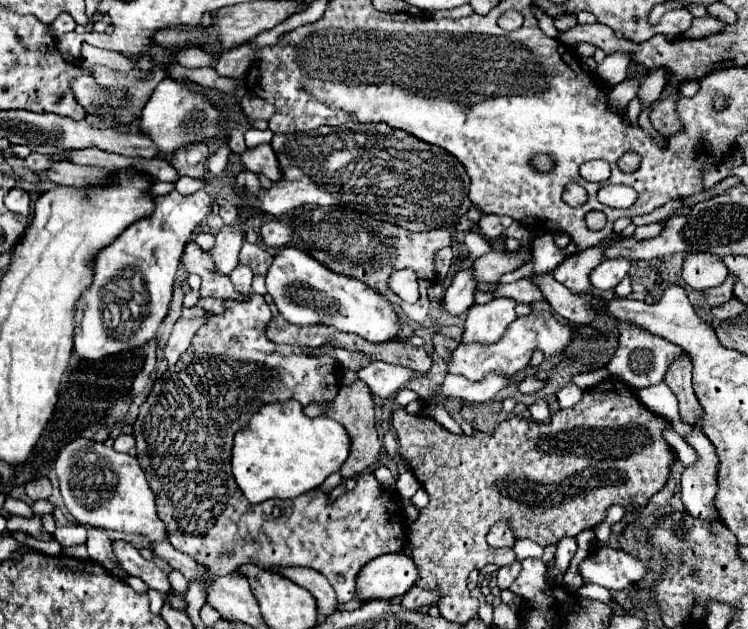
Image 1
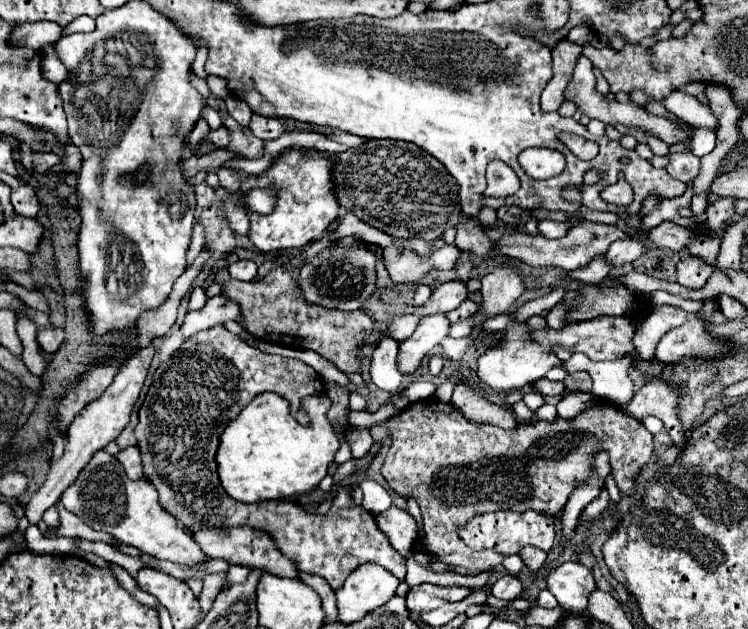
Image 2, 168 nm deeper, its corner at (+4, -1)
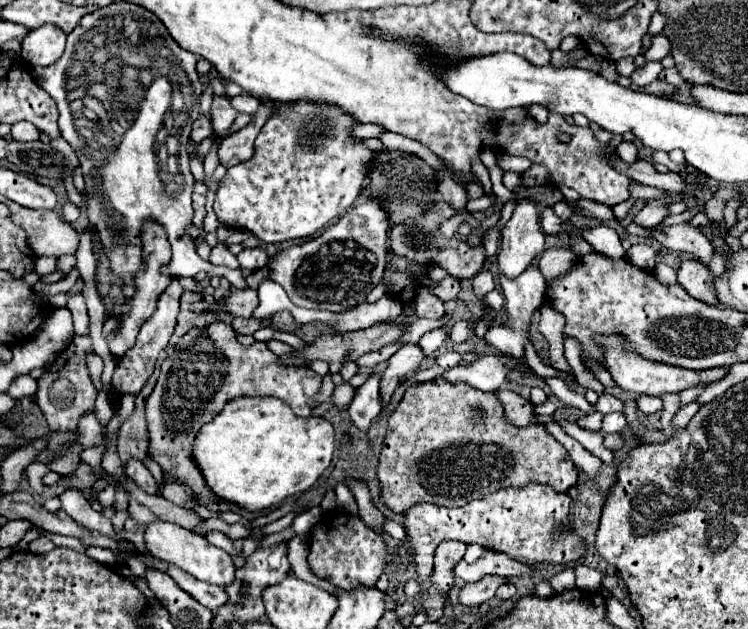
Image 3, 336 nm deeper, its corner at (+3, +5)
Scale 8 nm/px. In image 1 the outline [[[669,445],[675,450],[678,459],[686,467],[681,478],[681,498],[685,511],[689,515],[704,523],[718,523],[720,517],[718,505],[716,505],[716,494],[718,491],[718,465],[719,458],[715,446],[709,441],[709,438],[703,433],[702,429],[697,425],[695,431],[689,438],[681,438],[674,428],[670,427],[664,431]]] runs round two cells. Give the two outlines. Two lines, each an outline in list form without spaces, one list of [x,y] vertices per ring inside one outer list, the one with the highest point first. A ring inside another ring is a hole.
[[[698,425],[686,441],[697,452],[698,464],[686,467],[682,473],[680,493],[685,511],[704,523],[718,523],[720,514],[716,505],[719,465],[717,451]]]
[[[670,427],[664,431],[664,437],[666,437],[669,445],[675,450],[678,459],[683,463],[685,467],[694,467],[698,464],[698,454],[695,449],[692,449],[690,445],[687,445],[687,441],[684,438],[678,436],[678,433],[674,428]]]

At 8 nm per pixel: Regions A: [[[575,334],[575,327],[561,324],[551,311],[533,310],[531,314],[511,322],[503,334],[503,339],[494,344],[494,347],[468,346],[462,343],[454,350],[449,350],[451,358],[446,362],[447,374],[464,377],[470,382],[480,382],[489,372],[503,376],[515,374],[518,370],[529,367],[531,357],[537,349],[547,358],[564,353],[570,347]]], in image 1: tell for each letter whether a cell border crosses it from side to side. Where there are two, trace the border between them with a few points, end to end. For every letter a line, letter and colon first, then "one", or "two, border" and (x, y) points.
A: one

